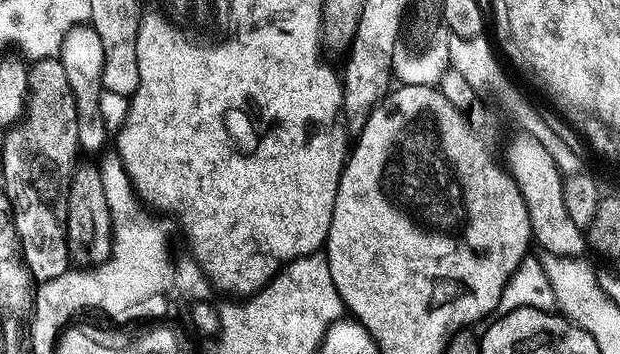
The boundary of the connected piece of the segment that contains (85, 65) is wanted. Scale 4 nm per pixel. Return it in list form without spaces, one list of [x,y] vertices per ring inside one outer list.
[[[79,24],[71,27],[67,31],[66,37],[63,38],[58,58],[66,72],[71,92],[74,93],[80,147],[99,152],[105,148],[104,143],[108,138],[100,112],[100,95],[103,91],[102,68],[105,65],[102,39],[91,24]]]

